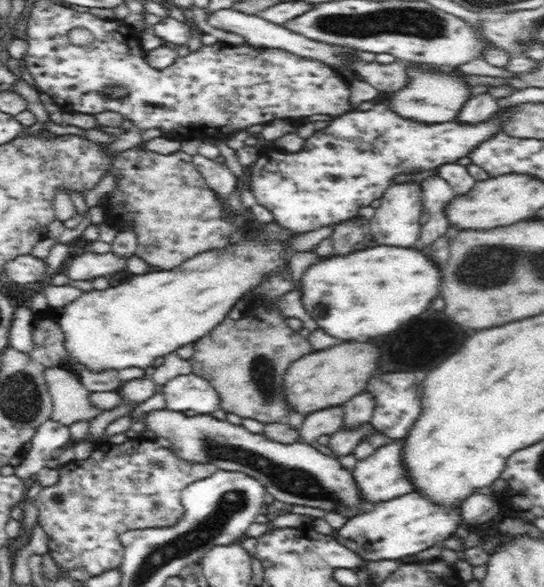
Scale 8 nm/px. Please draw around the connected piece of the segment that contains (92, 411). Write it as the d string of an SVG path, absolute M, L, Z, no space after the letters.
M53 367L45 371L45 379L52 404L51 420L69 426L79 419L94 419L100 413L101 409L90 405L86 398L89 391L77 373Z

